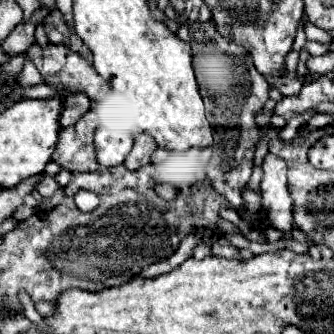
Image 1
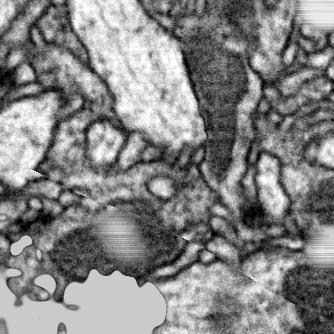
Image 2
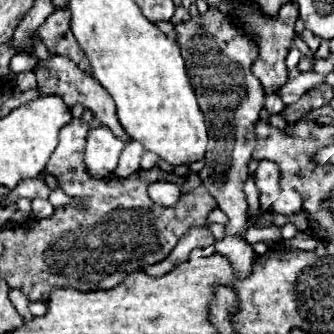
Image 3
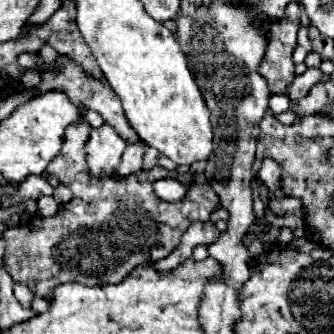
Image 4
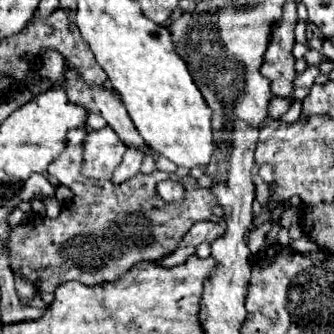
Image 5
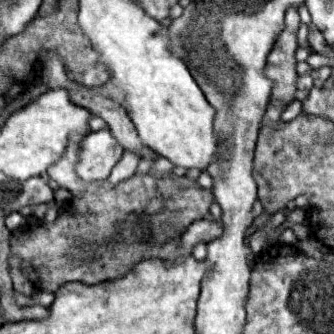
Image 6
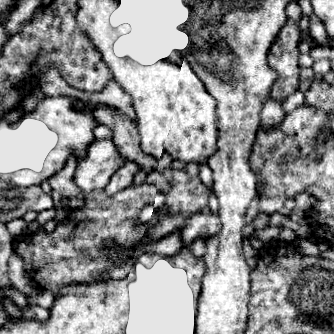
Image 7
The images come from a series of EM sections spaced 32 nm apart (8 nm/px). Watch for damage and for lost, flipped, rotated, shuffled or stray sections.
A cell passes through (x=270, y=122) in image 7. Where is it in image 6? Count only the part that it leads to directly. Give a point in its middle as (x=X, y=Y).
(x=273, y=116)

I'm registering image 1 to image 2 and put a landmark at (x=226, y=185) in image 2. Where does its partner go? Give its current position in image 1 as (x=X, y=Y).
(x=232, y=188)

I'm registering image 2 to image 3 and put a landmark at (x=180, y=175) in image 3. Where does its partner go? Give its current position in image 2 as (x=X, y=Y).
(x=179, y=169)

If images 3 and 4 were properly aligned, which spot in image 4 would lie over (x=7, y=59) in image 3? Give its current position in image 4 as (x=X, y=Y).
(x=12, y=56)

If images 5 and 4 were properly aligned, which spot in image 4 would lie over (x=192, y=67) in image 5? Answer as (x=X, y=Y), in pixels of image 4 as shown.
(x=193, y=66)

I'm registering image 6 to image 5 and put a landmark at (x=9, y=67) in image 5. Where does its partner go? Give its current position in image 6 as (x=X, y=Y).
(x=9, y=68)

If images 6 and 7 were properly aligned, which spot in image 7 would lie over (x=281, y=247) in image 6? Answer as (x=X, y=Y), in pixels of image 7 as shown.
(x=280, y=245)

